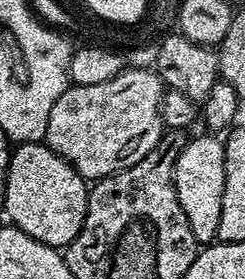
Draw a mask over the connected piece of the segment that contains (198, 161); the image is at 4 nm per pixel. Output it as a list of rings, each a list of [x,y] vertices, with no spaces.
[[[205,134],[199,139],[192,140],[191,143],[181,144],[178,160],[174,166],[176,197],[180,201],[180,209],[184,209],[184,217],[188,217],[188,225],[199,245],[209,245],[218,239],[220,209],[224,205],[224,173],[226,172],[225,142],[213,134]]]

